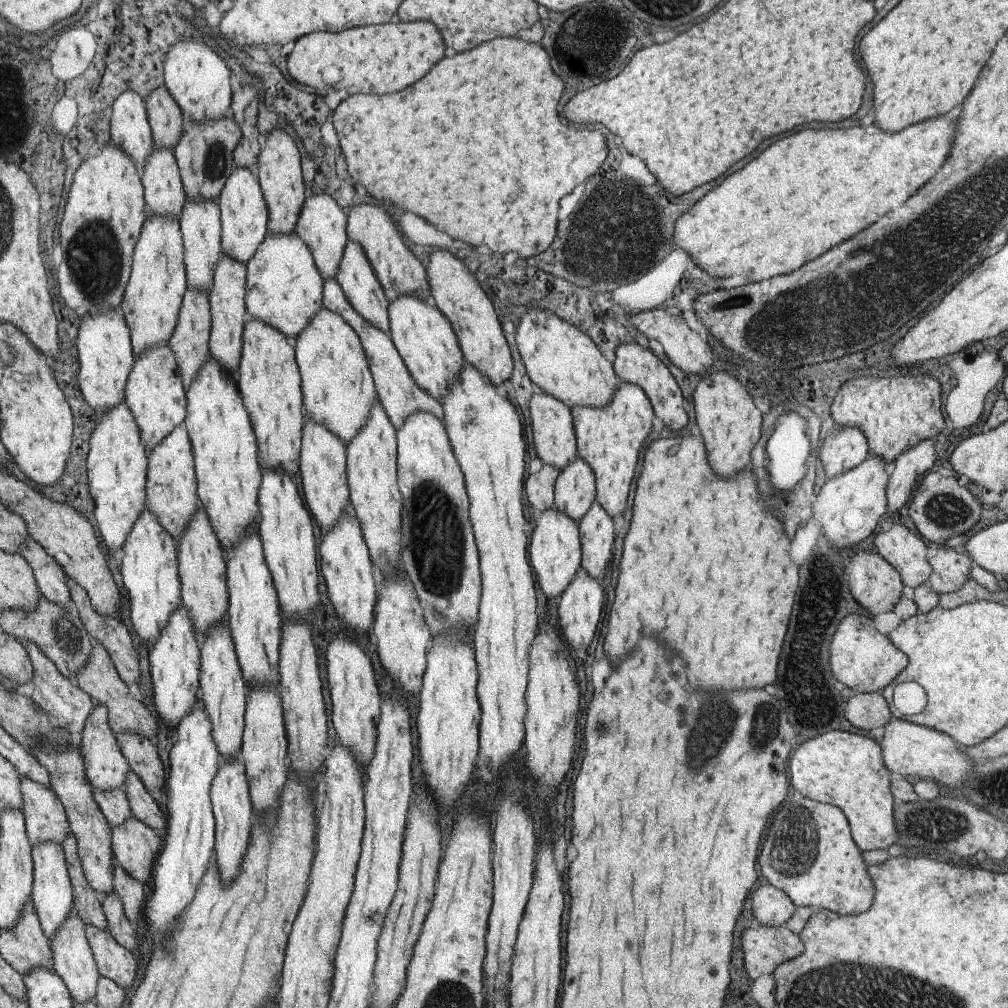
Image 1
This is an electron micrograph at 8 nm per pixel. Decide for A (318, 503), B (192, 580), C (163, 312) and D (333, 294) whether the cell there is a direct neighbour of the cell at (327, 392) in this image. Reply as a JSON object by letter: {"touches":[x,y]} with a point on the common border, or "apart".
{"A":{"touches":[326,428]},"B":"apart","C":"apart","D":{"touches":[360,343]}}

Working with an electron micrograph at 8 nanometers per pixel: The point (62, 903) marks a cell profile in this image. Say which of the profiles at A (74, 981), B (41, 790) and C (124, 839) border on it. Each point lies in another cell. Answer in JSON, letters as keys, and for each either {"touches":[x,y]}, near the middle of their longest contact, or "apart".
{"A":{"touches":[61,923]},"B":{"touches":[46,842]},"C":"apart"}

